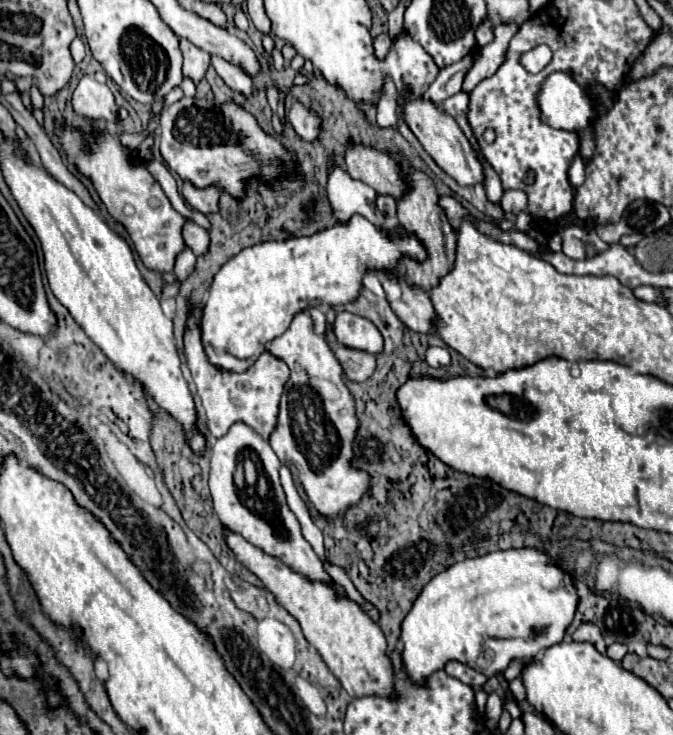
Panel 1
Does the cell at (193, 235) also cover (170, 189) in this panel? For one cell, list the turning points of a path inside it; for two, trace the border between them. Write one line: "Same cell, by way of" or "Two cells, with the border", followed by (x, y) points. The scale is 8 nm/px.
Two cells, with the border (187, 219), (193, 220), (195, 224), (209, 231)

